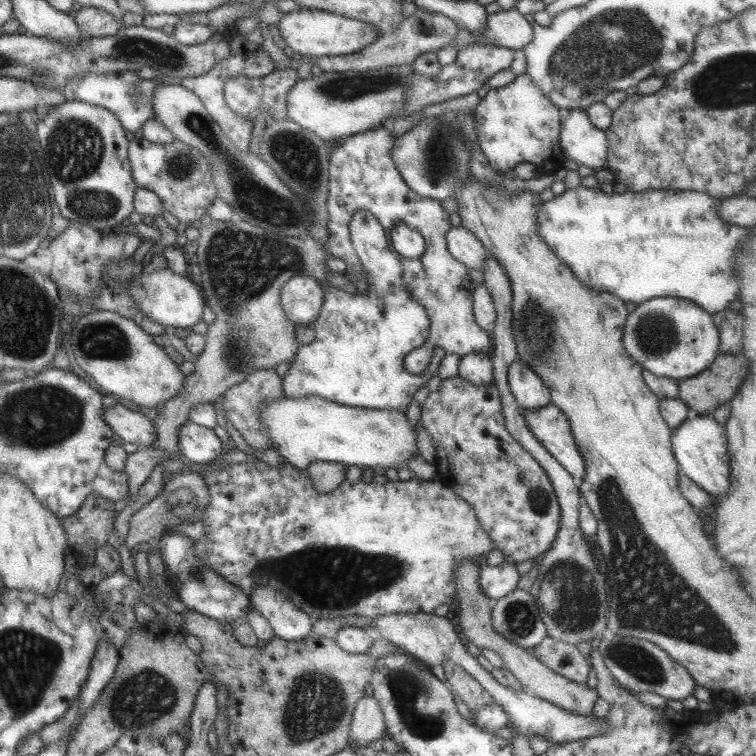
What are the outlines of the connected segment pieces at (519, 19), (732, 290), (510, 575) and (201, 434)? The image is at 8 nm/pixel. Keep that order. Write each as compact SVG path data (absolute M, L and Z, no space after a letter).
M514 8L494 14L488 13L483 31L479 35L459 28L456 38L450 44L453 44L458 53L473 44L503 46L518 50L526 46L532 37L531 23L524 17L524 14L520 14Z
M581 185L576 189L566 189L566 192L556 195L554 199L543 202L538 211L537 223L538 232L544 244L552 251L560 260L564 260L568 264L568 268L592 290L598 292L612 292L618 298L626 300L626 302L635 302L640 304L656 297L678 297L681 299L691 300L698 306L702 307L706 312L714 314L728 308L730 302L738 298L741 282L737 278L735 266L733 266L734 256L736 252L740 252L740 248L746 244L749 234L749 227L738 226L724 222L717 215L717 206L721 201L720 198L712 197L704 192L695 191L668 191L668 190L648 190L643 192L634 192L627 190L625 193L606 194L598 187L594 189L586 188Z
M512 562L497 566L484 566L480 569L480 591L490 599L497 601L517 588L520 574Z
M188 421L182 424L179 430L179 452L185 459L191 460L198 464L211 463L216 460L218 456L222 456L225 443L220 442L220 438L214 433L213 429L200 426L195 422Z

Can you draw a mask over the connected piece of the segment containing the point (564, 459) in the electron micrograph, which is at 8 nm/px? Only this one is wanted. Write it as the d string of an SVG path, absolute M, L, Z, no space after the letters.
M554 403L536 410L523 409L523 417L540 444L580 482L586 469L572 436L568 417Z

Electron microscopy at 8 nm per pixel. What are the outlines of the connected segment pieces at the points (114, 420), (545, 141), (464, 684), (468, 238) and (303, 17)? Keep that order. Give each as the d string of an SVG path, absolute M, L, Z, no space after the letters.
M112 400L105 406L103 419L112 432L118 434L125 442L132 442L138 446L151 446L156 440L157 434L153 421L122 404L114 404Z
M526 74L500 88L490 89L474 111L476 135L481 152L497 170L514 169L520 164L535 164L542 173L557 173L566 156L560 147L562 118L559 108Z
M444 660L441 665L448 684L457 695L456 699L460 699L464 704L467 704L470 710L495 702L492 695L458 664Z
M451 226L447 232L447 248L450 255L468 268L483 270L487 251L472 232L463 226Z
M293 10L288 14L283 14L276 25L286 41L287 51L300 59L311 56L352 54L380 36L377 28L371 24L322 10Z

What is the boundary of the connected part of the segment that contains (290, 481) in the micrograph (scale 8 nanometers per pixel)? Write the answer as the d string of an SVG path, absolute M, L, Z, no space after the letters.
M248 459L246 462L232 463L225 469L215 473L206 472L203 475L205 483L208 483L211 499L208 508L199 512L196 519L202 521L207 528L205 538L194 540L194 552L220 576L228 582L239 586L244 594L249 595L254 585L268 585L276 591L283 592L289 600L298 606L300 610L310 615L312 620L320 618L342 618L342 616L366 616L366 618L376 619L378 616L394 613L428 613L435 612L438 606L455 606L456 583L455 568L463 560L473 560L478 562L483 556L487 556L495 548L492 537L487 534L485 528L481 526L477 519L477 514L472 506L468 504L457 492L437 480L421 479L414 476L409 480L388 481L386 484L378 484L371 481L366 483L360 480L350 484L344 481L332 492L320 494L313 485L311 478L305 470L296 468L293 464L285 462L279 468L270 466L264 461Z

